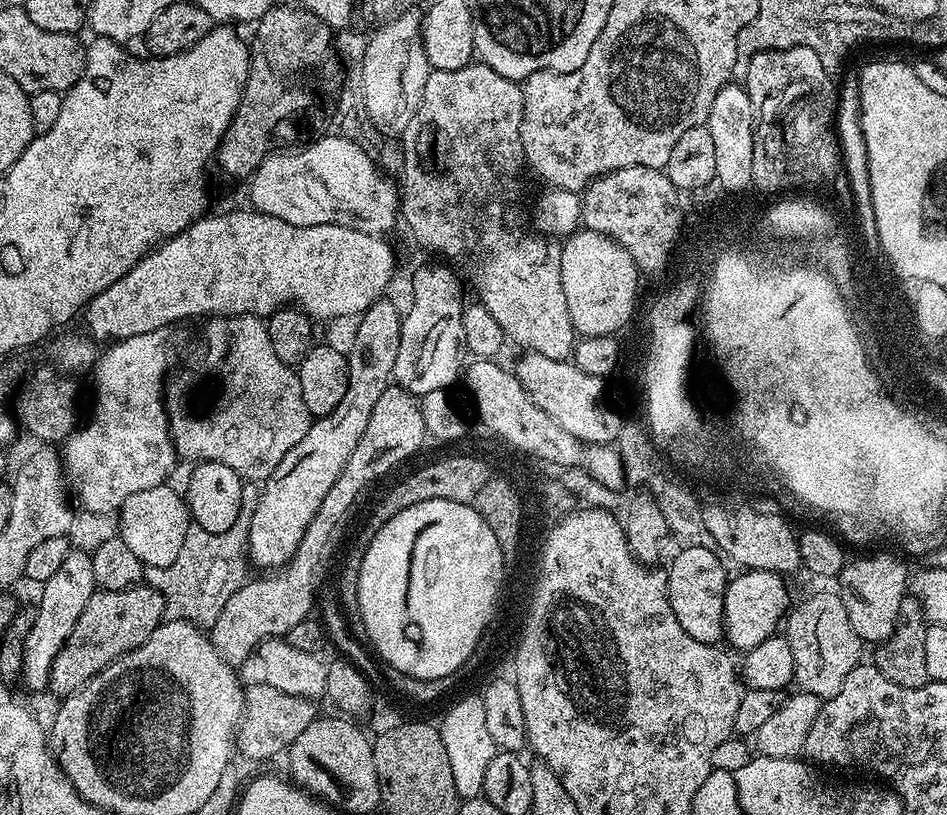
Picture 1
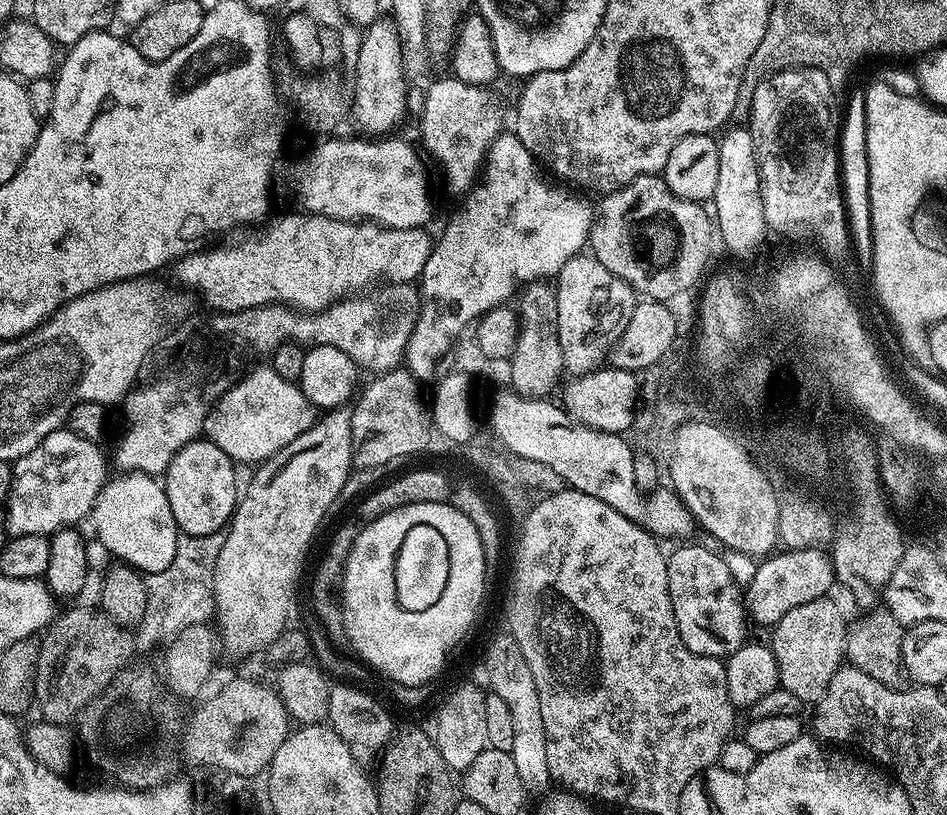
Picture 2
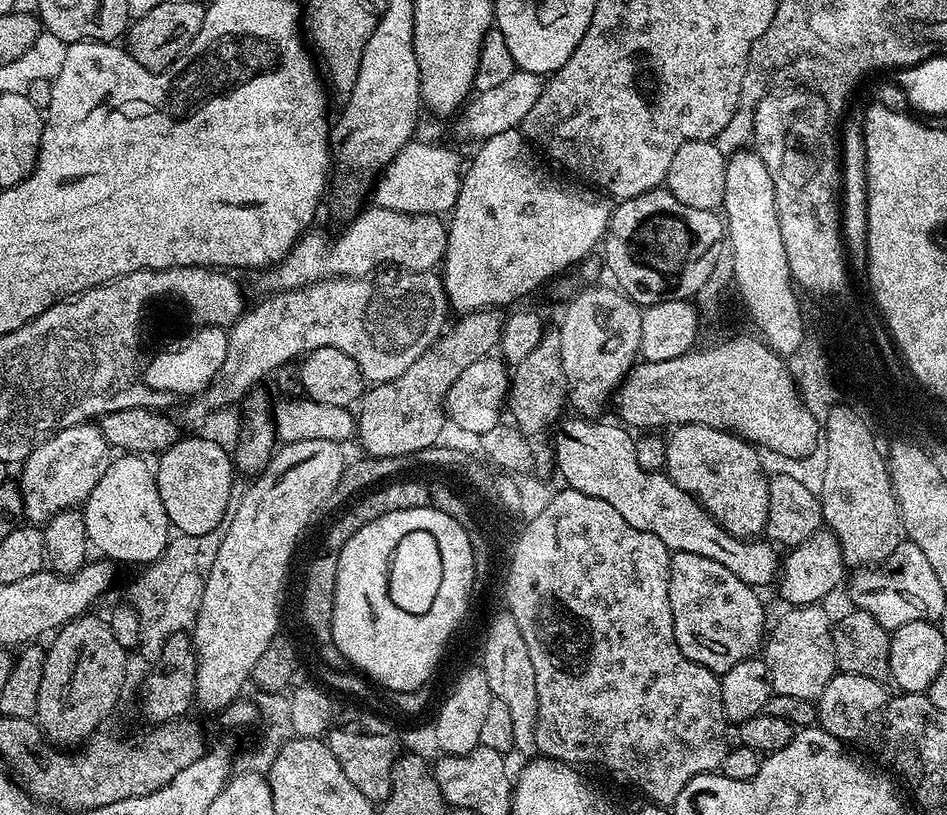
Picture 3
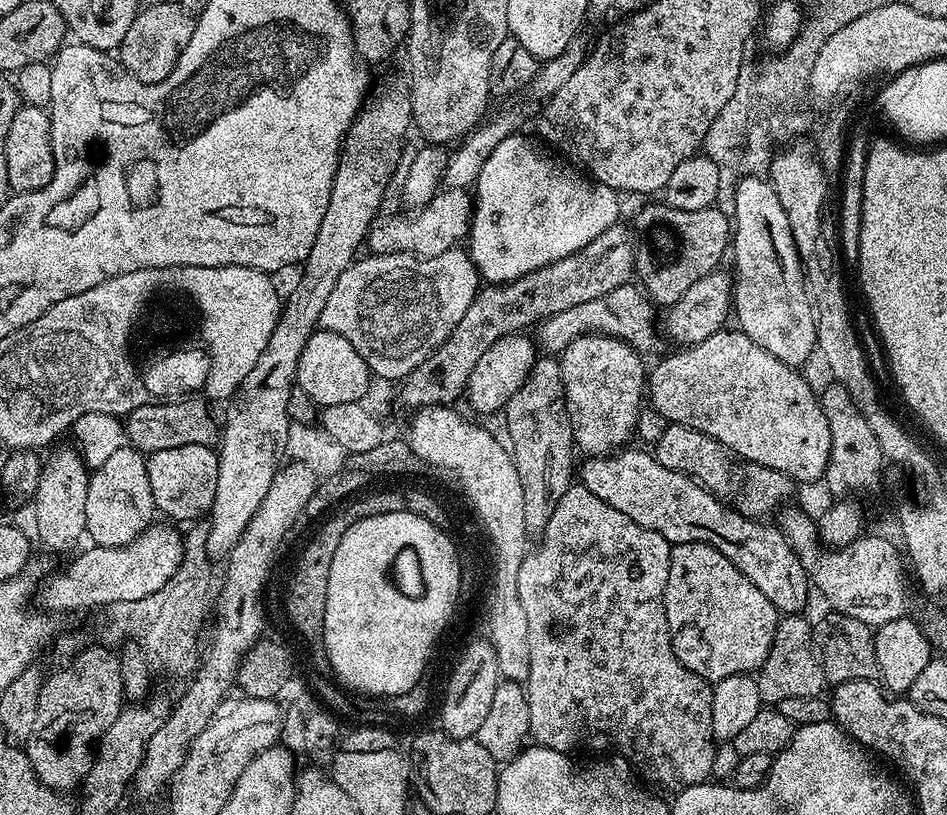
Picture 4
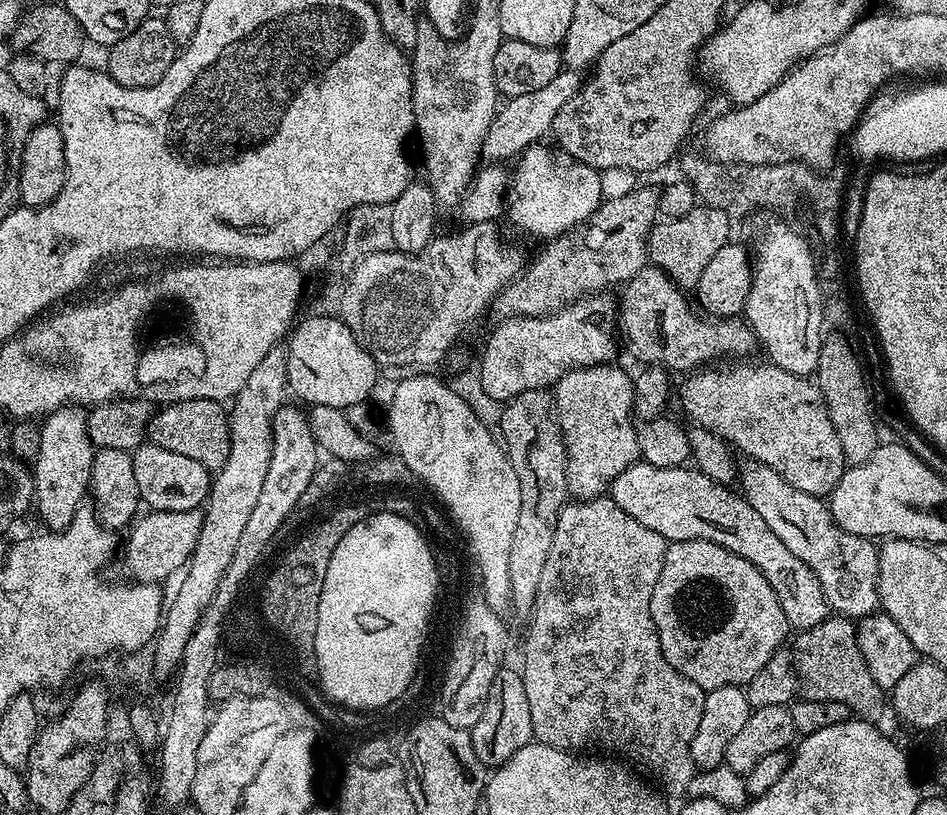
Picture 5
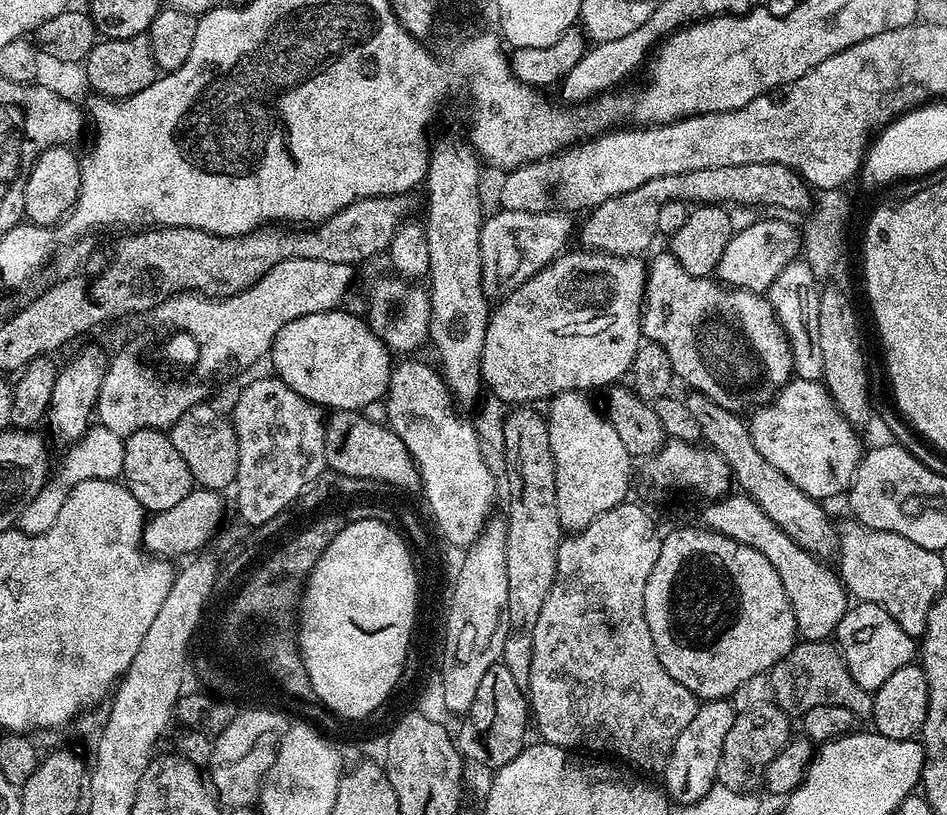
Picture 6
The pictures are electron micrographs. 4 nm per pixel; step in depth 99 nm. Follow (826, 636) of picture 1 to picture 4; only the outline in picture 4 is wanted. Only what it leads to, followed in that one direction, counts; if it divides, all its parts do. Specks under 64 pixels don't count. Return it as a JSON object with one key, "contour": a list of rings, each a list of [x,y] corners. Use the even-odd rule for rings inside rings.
{"contour":[[[784,614],[776,621],[770,654],[766,654],[766,662],[755,673],[758,694],[765,705],[779,706],[785,698],[810,698],[825,691],[824,668],[814,643],[814,628],[804,618],[800,614]]]}

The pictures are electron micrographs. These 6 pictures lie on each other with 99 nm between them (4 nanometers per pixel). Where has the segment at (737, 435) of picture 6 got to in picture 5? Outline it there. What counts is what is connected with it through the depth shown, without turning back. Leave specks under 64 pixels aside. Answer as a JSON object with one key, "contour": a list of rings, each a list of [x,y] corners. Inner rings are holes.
{"contour":[[[744,458],[739,461],[738,488],[750,506],[758,510],[766,526],[770,526],[770,530],[774,530],[779,540],[790,549],[790,554],[802,558],[802,562],[814,570],[814,578],[818,578],[822,594],[826,594],[833,613],[859,618],[877,611],[880,603],[876,589],[880,553],[869,537],[850,534],[839,528],[821,497],[806,494],[798,490],[798,486],[790,486],[782,474],[757,460]]]}

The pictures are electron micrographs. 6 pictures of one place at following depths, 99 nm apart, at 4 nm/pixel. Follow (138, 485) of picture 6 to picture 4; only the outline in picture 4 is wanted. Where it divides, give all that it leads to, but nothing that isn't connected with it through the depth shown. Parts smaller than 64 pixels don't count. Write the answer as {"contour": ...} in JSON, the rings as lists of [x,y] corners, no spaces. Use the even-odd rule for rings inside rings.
{"contour":[[[174,446],[174,450],[158,450],[146,456],[146,475],[150,478],[150,494],[154,494],[156,511],[172,520],[199,521],[212,511],[214,493],[218,490],[218,462],[215,447]]]}

